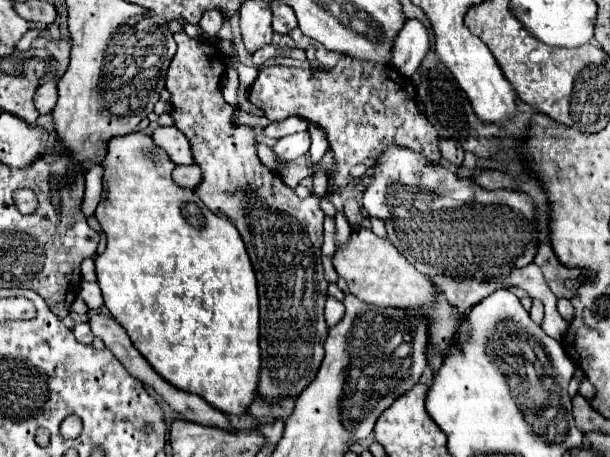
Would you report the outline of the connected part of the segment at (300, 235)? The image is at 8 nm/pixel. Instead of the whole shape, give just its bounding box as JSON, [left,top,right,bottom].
[165,30,327,400]

